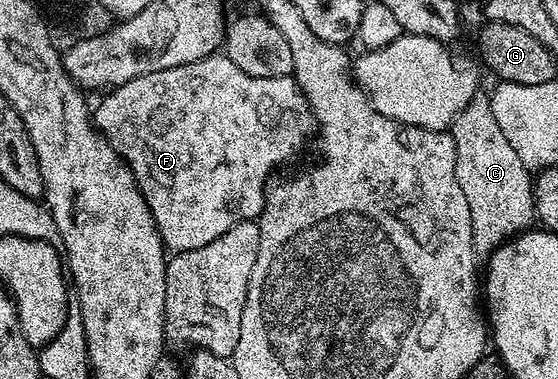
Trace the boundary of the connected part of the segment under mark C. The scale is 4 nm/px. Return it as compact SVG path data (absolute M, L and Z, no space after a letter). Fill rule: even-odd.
M485 89L476 90L470 104L463 109L450 127L450 133L455 140L455 175L470 209L471 238L477 257L491 257L493 251L508 241L529 229L535 221L535 187L531 171L522 164L518 152L511 147L510 142L502 133L498 120L494 117L491 95Z

